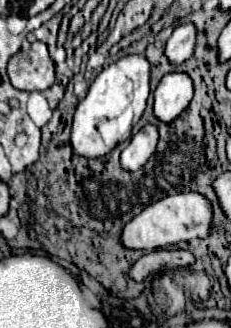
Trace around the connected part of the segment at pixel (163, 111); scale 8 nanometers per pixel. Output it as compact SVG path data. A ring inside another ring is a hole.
M168 73L162 77L154 91L154 115L170 123L174 121L192 101L194 83L188 73Z

